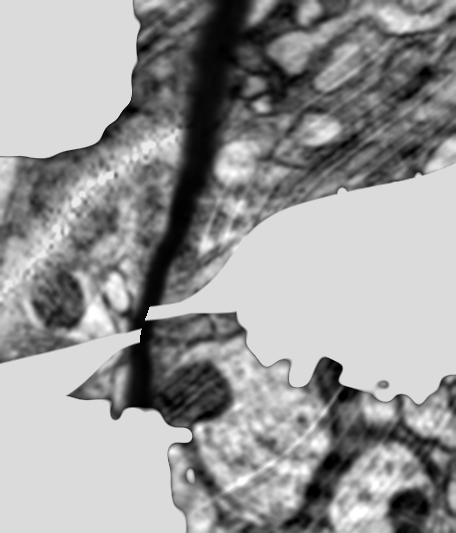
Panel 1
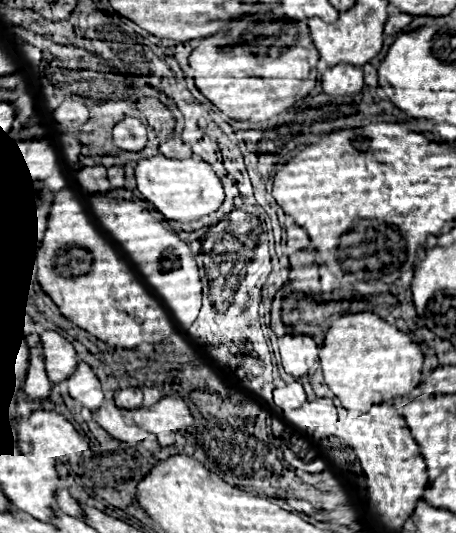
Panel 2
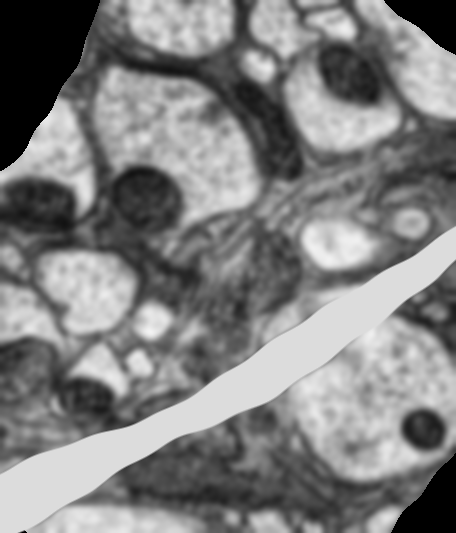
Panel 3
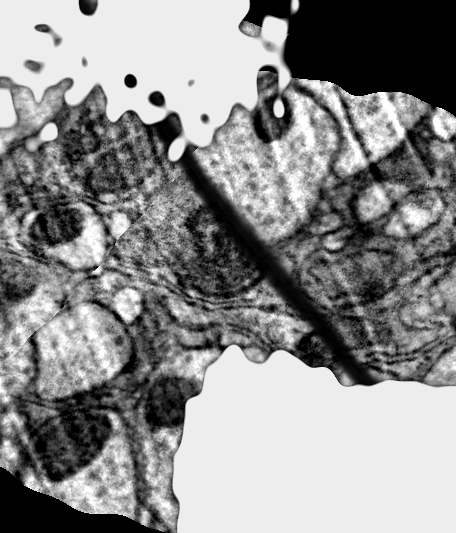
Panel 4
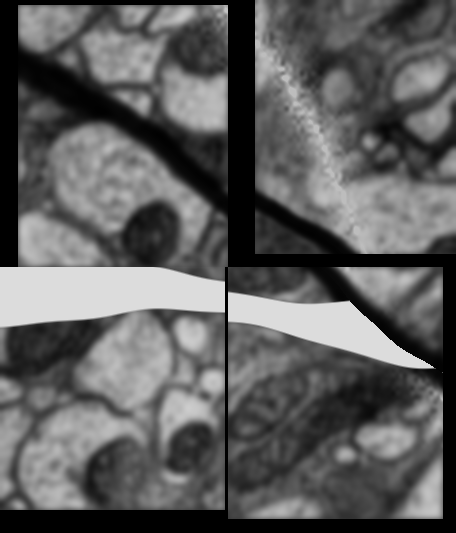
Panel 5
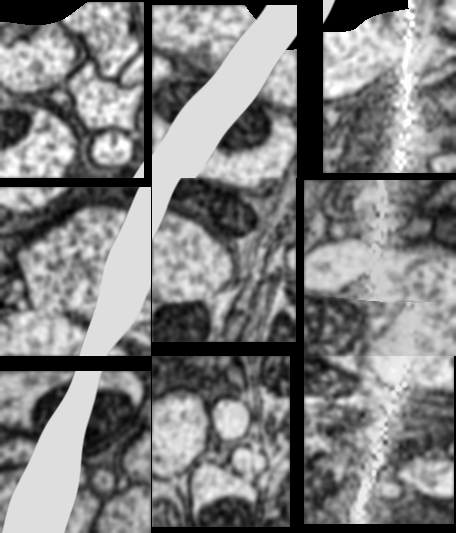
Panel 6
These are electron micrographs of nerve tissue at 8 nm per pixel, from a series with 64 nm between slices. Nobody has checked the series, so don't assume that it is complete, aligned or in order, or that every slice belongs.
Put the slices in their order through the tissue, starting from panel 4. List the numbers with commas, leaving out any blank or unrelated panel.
4, 5, 1, 6, 3, 2

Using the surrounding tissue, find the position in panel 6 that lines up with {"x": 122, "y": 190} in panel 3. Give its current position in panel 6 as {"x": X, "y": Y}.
{"x": 161, "y": 334}

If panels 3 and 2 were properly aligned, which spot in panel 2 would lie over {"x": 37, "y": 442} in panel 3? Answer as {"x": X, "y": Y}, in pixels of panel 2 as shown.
{"x": 313, "y": 507}

